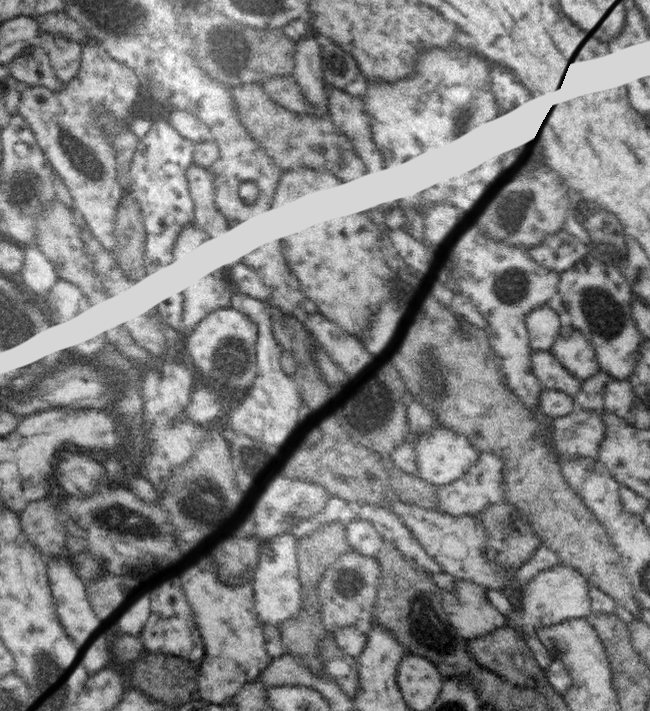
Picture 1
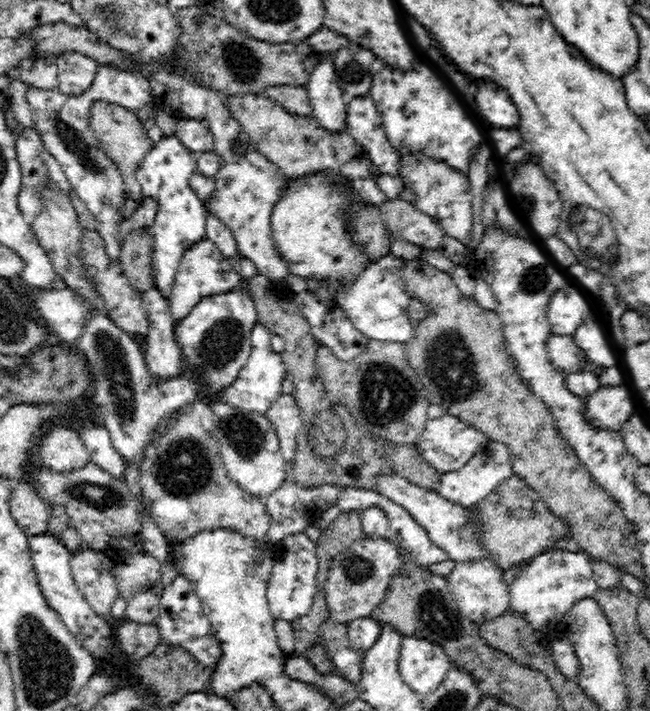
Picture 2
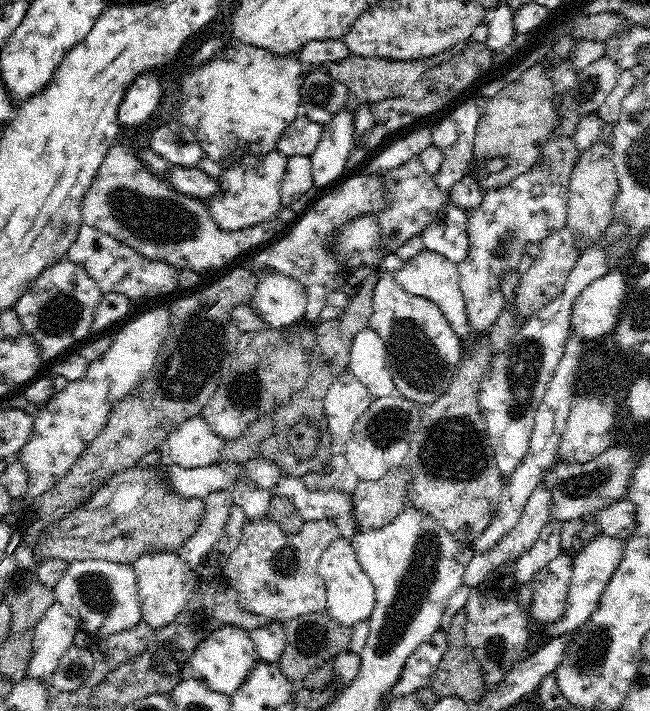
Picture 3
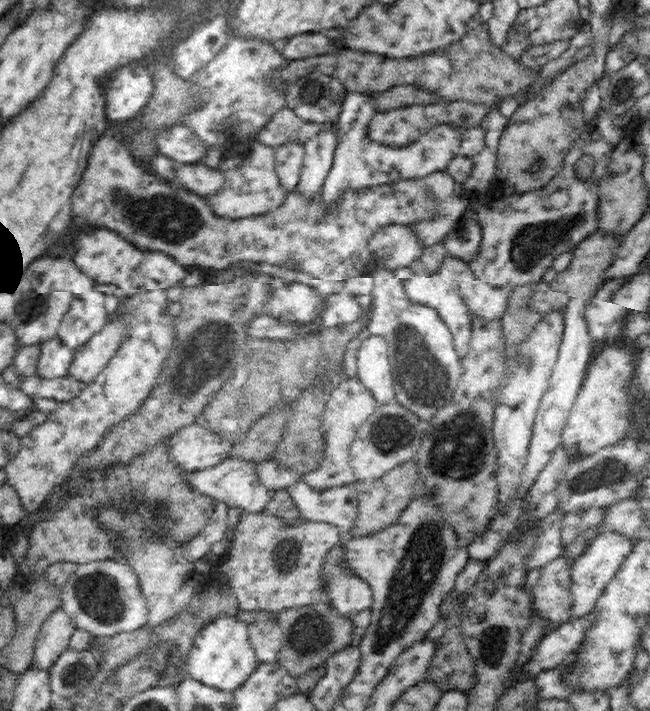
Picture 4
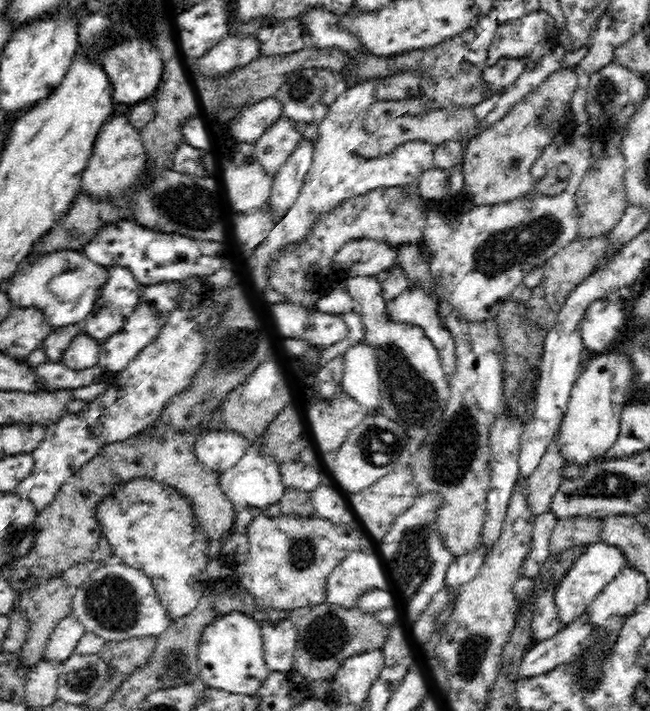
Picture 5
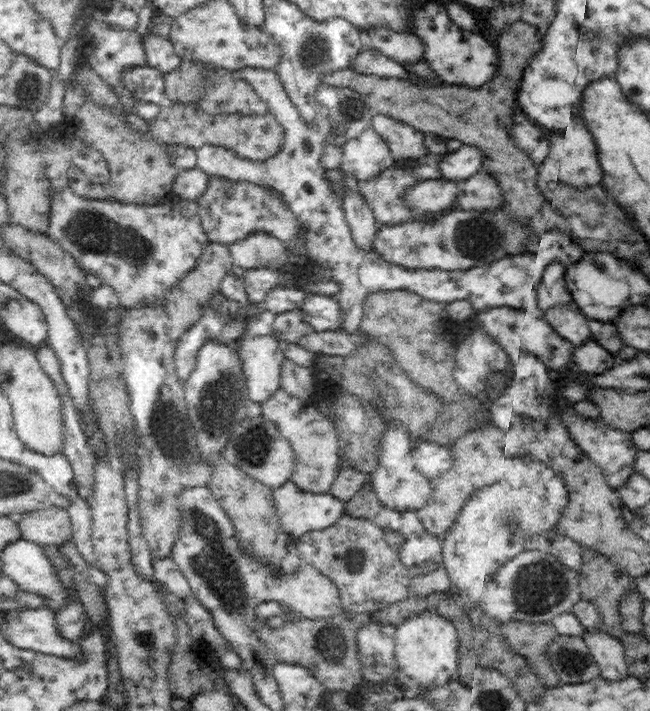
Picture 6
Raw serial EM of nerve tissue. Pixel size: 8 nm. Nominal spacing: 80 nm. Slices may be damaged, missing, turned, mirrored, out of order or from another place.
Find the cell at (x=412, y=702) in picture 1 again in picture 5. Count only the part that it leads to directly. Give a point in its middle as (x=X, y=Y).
(x=229, y=658)

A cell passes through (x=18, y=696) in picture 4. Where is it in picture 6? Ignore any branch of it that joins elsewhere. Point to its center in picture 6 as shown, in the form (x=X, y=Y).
(x=611, y=657)

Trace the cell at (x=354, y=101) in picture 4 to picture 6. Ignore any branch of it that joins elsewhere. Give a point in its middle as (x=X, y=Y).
(x=297, y=173)

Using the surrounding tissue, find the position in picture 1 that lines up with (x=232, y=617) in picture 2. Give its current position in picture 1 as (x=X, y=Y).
(x=221, y=619)

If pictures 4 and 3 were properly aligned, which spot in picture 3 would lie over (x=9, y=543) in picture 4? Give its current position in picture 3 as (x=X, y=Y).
(x=18, y=525)

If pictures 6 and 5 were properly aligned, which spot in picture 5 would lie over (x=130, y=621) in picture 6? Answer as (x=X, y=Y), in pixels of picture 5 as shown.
(x=489, y=625)

